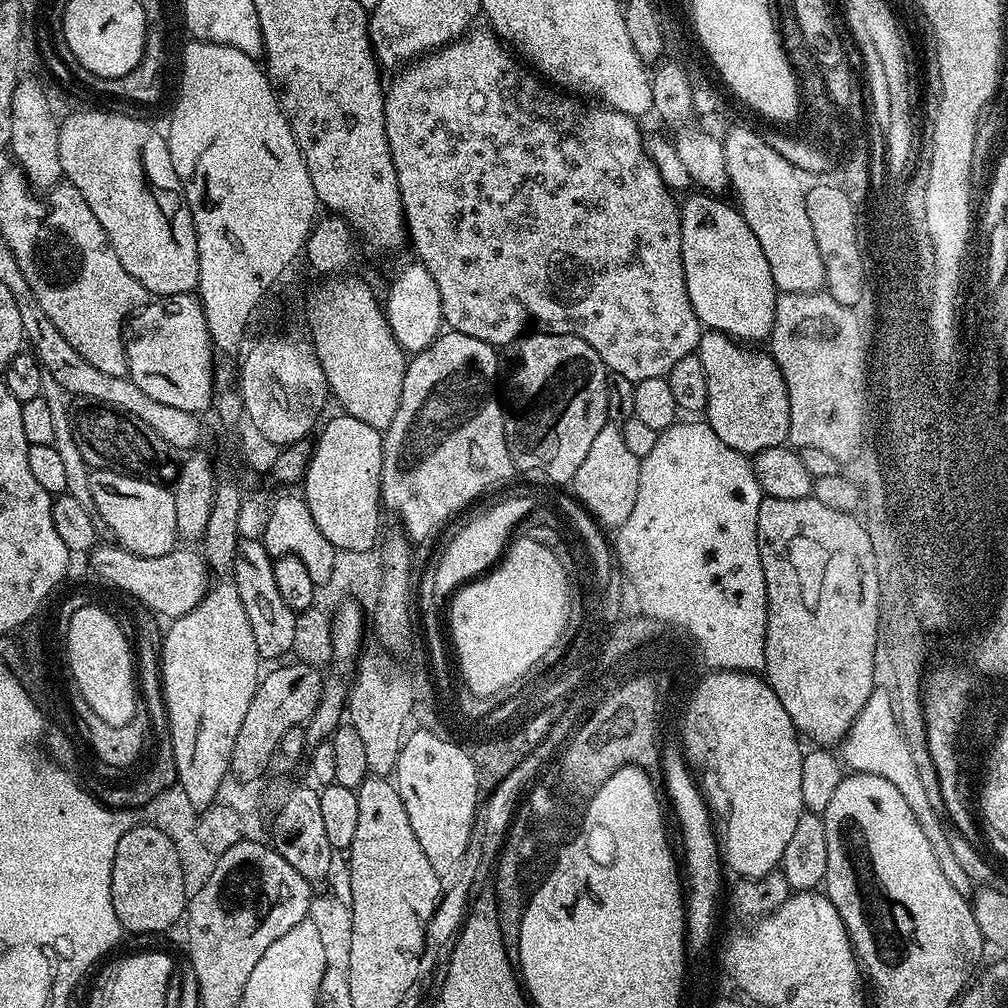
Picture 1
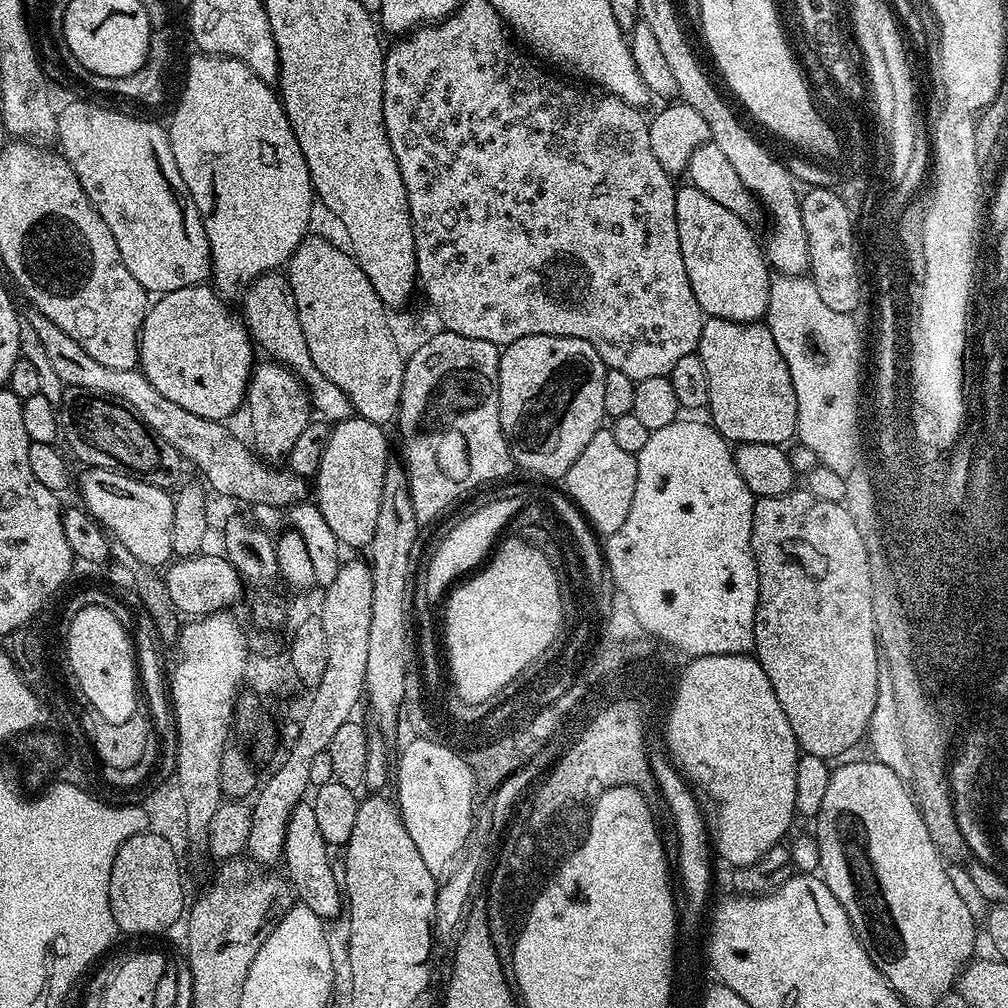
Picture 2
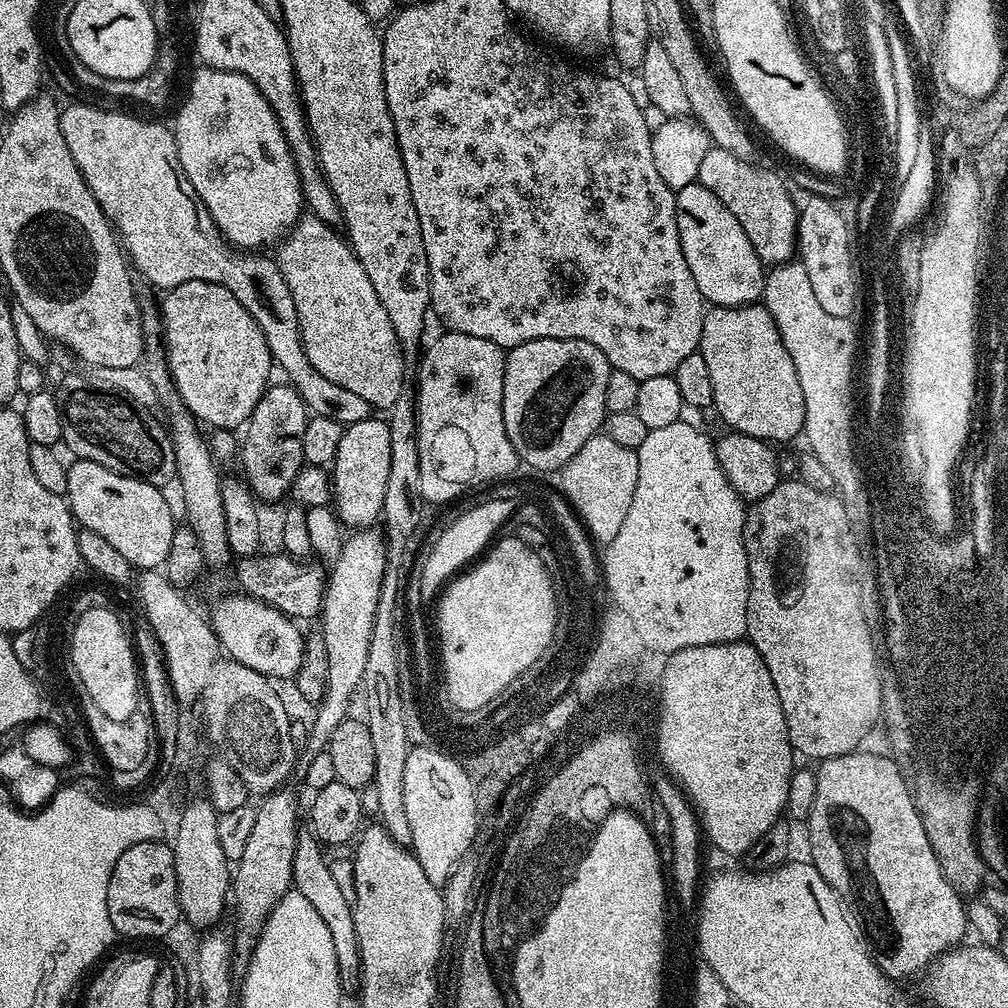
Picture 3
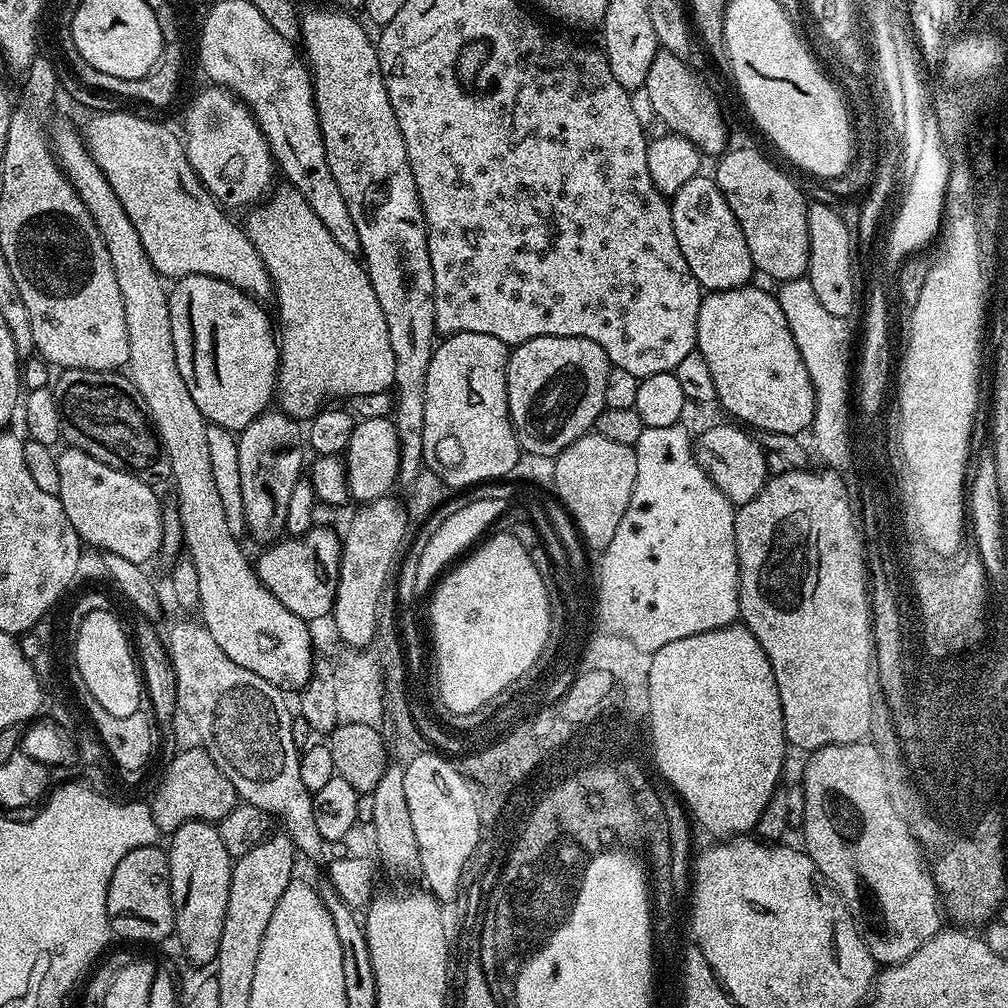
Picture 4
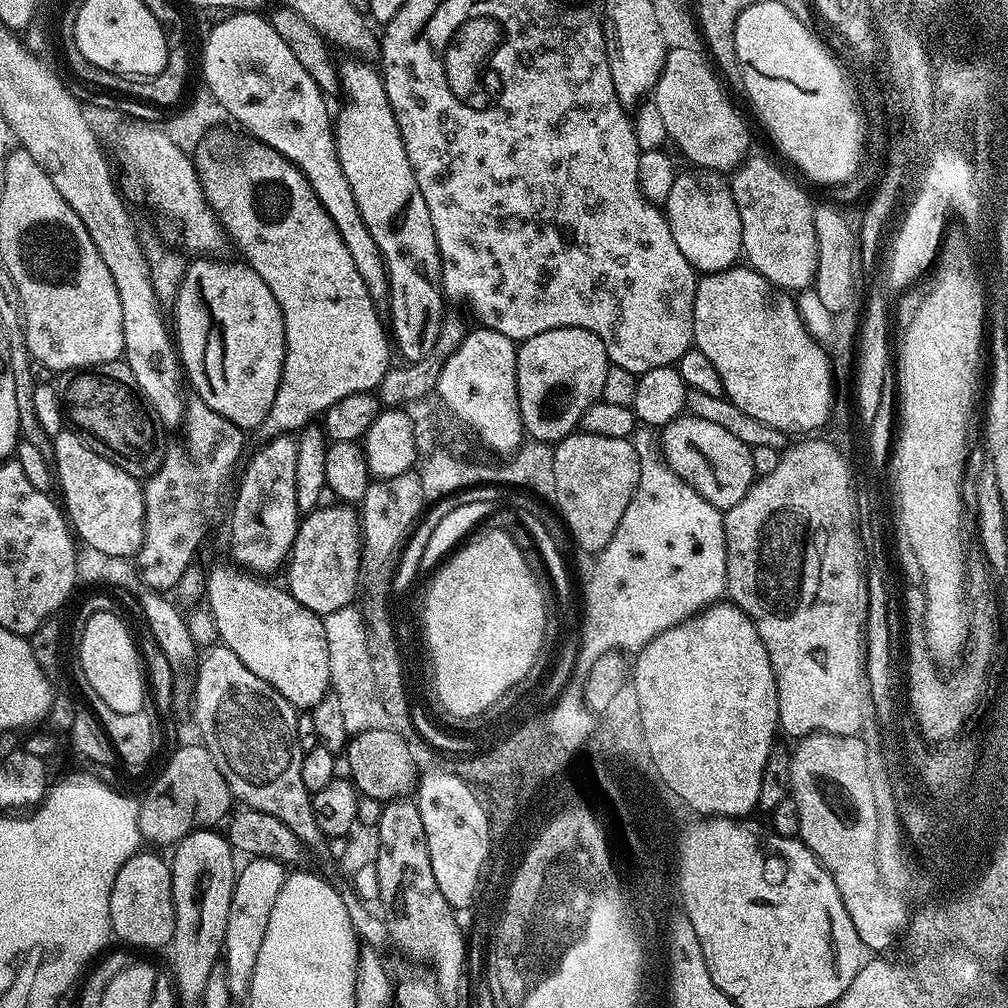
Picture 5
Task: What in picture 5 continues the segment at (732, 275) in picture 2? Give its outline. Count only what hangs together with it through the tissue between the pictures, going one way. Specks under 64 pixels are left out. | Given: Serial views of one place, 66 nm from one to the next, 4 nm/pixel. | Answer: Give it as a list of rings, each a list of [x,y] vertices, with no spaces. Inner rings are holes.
[[[707,170],[681,171],[677,175],[674,186],[670,190],[670,198],[662,206],[664,217],[668,220],[670,234],[674,234],[674,242],[678,242],[678,250],[686,254],[686,258],[697,273],[723,273],[732,268],[741,259],[742,246],[742,218],[738,218],[738,206],[734,206],[732,189],[729,181],[721,173]]]

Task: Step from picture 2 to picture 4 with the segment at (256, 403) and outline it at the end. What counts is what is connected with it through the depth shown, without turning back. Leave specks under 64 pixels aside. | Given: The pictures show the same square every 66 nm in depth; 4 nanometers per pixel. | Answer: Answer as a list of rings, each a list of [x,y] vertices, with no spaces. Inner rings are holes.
[[[269,410],[263,412],[257,420],[250,422],[250,426],[246,426],[243,432],[239,433],[236,445],[238,446],[238,474],[242,478],[242,504],[244,506],[244,526],[245,529],[250,533],[256,540],[268,540],[264,542],[272,542],[277,539],[276,536],[279,532],[283,533],[285,531],[284,523],[286,522],[286,506],[290,506],[290,493],[294,491],[294,486],[302,479],[303,470],[306,468],[306,460],[304,464],[304,452],[305,449],[299,448],[299,444],[302,444],[302,428],[297,421],[293,420],[292,417],[287,416],[283,410]]]

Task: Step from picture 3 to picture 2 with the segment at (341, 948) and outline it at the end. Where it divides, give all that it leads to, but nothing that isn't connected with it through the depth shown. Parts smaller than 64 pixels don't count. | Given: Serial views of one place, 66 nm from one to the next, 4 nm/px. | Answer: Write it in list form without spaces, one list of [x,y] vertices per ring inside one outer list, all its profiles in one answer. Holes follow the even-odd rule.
[[[301,802],[289,816],[285,830],[282,868],[286,879],[299,903],[306,905],[322,920],[332,922],[342,912],[342,884],[338,872],[332,869],[330,845],[322,838],[322,830],[318,827],[318,818],[314,814],[311,803]]]

